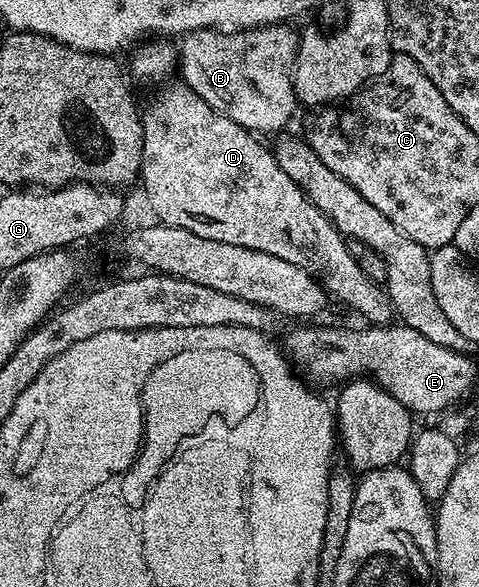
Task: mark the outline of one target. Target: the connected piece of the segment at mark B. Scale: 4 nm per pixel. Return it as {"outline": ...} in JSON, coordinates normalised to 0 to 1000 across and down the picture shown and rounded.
{"outline":[[[585,39],[578,43],[539,43],[534,49],[497,49],[493,56],[466,56],[459,49],[413,49],[401,56],[388,58],[380,65],[378,75],[372,78],[374,109],[370,112],[370,124],[380,143],[390,145],[401,155],[420,169],[428,169],[428,175],[436,175],[436,182],[445,182],[457,193],[466,193],[478,203],[486,203],[486,210],[495,210],[503,216],[524,221],[534,230],[551,230],[549,227],[570,227],[578,220],[591,220],[608,206],[608,198],[620,187],[620,174],[616,170],[616,95],[624,85],[622,55],[614,56],[608,51],[610,44],[599,39]]]}

